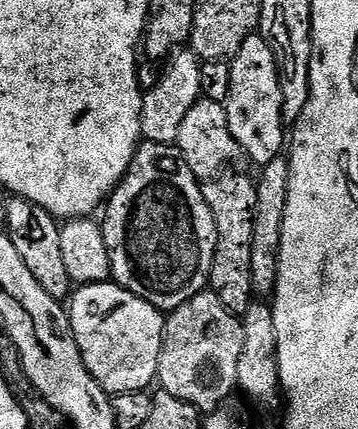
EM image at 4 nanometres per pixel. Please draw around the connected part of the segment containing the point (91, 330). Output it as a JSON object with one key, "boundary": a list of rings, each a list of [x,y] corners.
{"boundary":[[[108,282],[105,284],[85,284],[76,287],[69,297],[71,329],[79,347],[81,358],[93,374],[93,378],[103,385],[108,394],[128,391],[129,386],[151,386],[159,374],[159,359],[163,345],[164,313],[149,302],[137,298],[128,288]]]}

